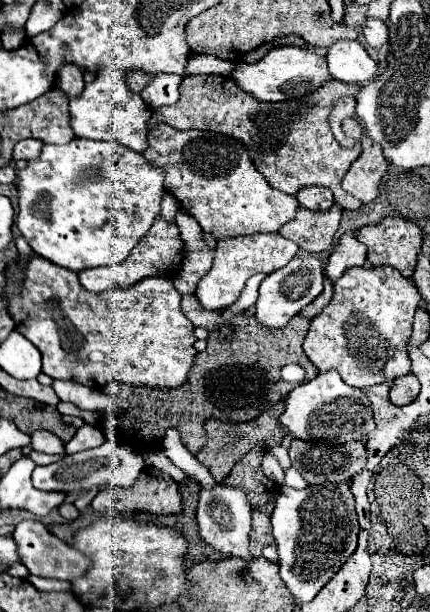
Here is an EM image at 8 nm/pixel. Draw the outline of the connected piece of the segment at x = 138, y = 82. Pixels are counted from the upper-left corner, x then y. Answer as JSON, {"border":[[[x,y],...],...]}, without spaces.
{"border":[[[137,71],[127,73],[126,75],[126,82],[128,86],[136,93],[141,93],[141,91],[149,85],[149,81],[151,81],[151,79],[153,79],[151,75],[147,75],[147,73],[137,73]]]}

